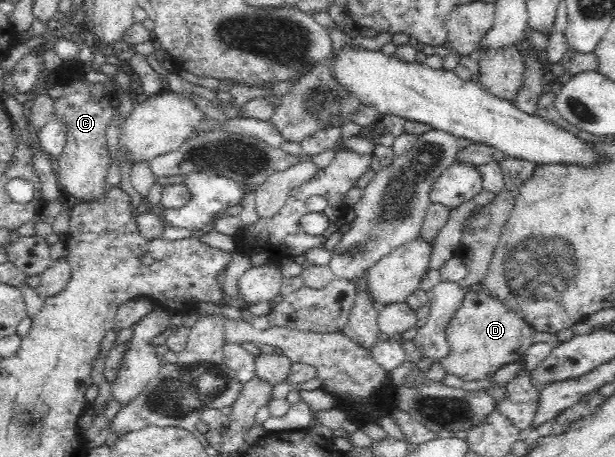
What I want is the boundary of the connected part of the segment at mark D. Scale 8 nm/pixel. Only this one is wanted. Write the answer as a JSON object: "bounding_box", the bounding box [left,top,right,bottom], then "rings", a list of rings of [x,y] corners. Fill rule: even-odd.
{"bounding_box":[439,291,559,382],"rings":[[[466,291],[460,305],[446,324],[450,350],[439,363],[446,374],[455,374],[465,382],[485,379],[500,366],[516,362],[532,344],[545,342],[552,348],[559,344],[555,334],[533,331],[521,314],[491,293]]]}

